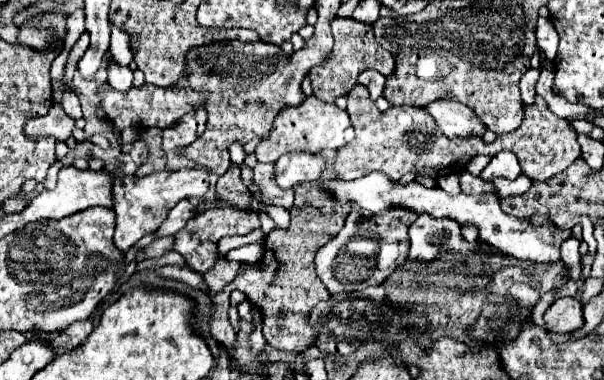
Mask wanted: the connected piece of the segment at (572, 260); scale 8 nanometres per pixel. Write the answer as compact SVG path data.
M575 238L569 239L569 241L565 241L563 245L561 245L563 249L561 249L561 253L563 253L563 261L565 261L565 265L569 265L570 276L571 279L576 281L578 284L577 293L575 294L575 298L579 299L580 292L582 291L584 280L581 279L581 266L580 266L580 254L579 247L580 242Z

